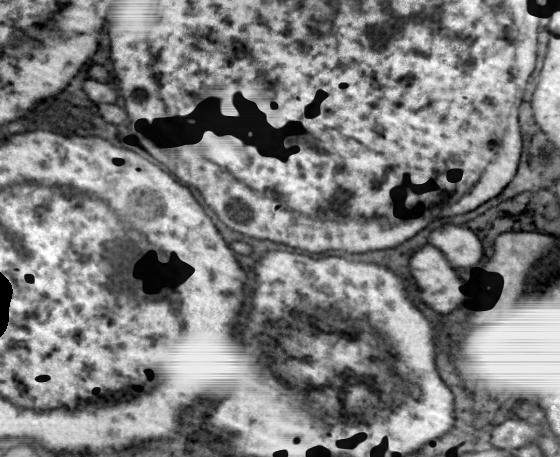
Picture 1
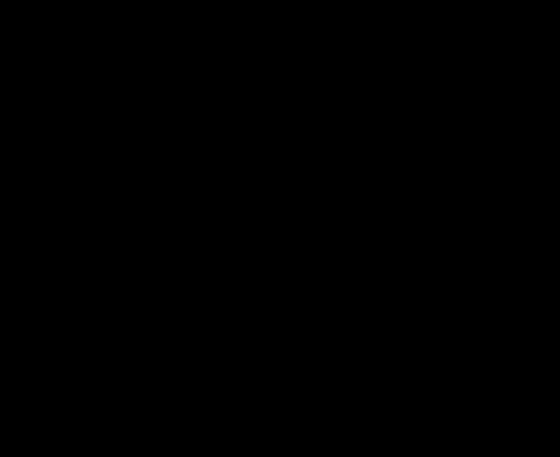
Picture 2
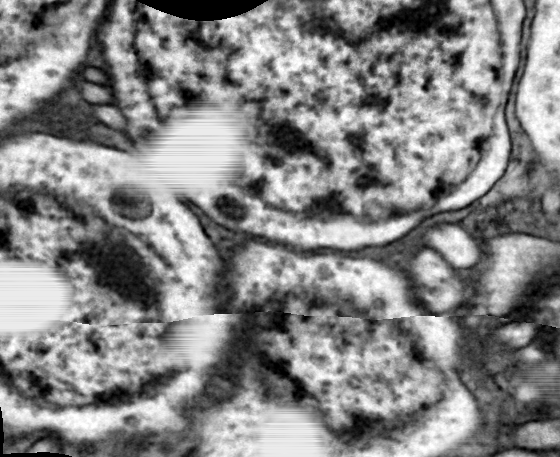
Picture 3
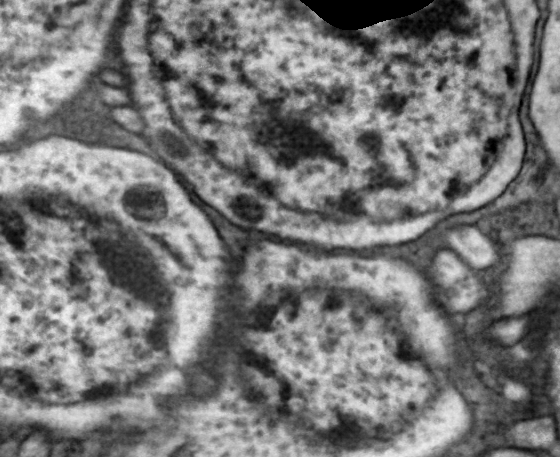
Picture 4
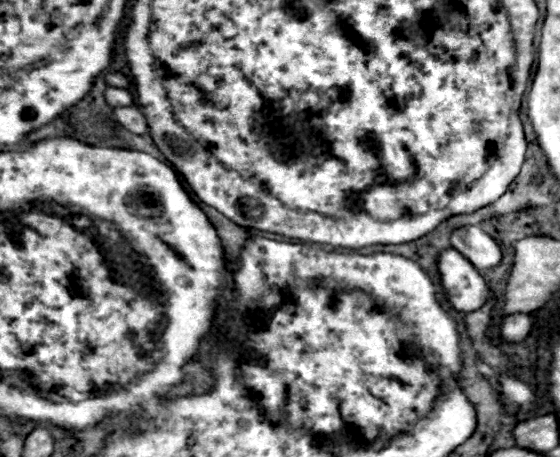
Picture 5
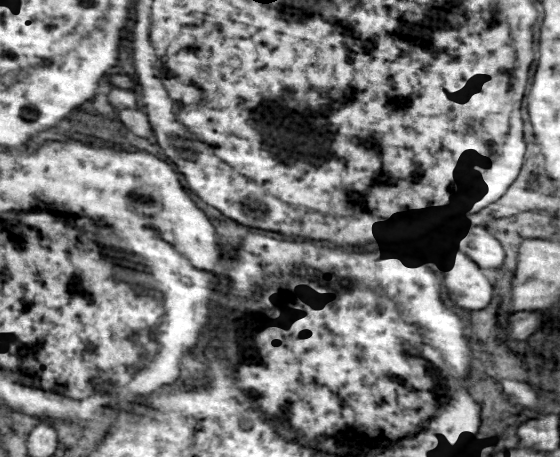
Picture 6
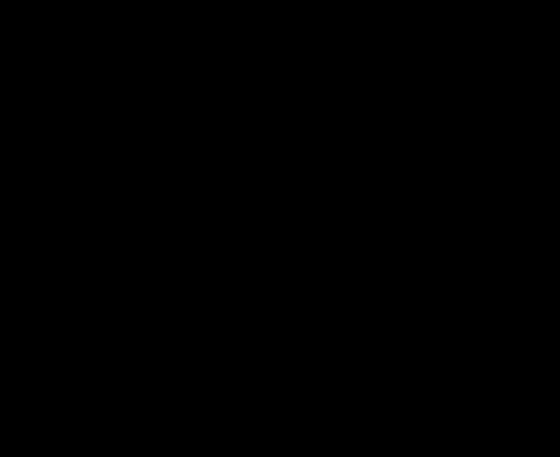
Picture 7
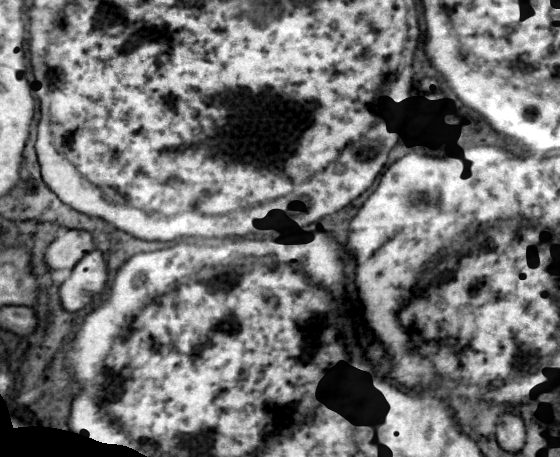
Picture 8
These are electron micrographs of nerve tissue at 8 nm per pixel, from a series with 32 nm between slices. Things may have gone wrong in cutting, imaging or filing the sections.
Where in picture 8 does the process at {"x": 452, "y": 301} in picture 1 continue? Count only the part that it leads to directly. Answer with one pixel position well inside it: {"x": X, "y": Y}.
{"x": 88, "y": 277}

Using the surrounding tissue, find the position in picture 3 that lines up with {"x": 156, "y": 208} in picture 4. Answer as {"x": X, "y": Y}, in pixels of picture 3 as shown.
{"x": 142, "y": 207}

